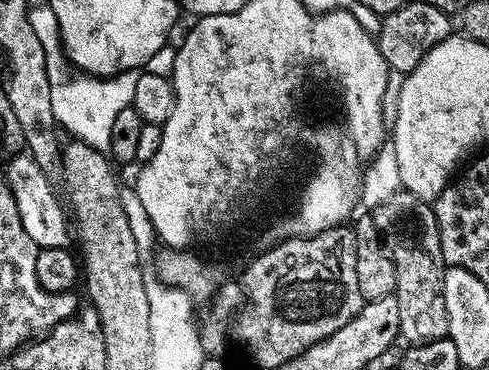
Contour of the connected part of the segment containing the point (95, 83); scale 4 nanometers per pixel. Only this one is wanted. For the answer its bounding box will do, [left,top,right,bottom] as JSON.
[47,52,136,153]

